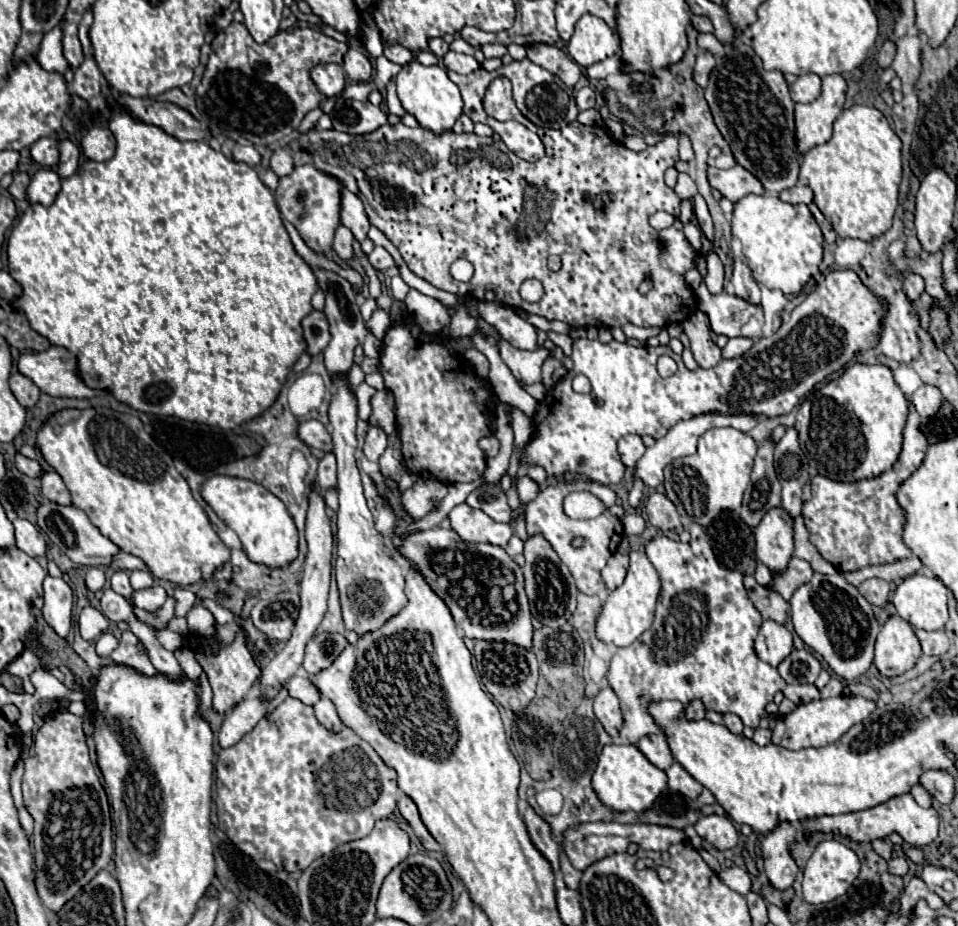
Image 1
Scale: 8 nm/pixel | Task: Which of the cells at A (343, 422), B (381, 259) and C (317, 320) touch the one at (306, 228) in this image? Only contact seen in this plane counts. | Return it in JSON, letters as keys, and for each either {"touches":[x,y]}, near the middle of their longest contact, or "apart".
{"A":"apart","B":"apart","C":"apart"}

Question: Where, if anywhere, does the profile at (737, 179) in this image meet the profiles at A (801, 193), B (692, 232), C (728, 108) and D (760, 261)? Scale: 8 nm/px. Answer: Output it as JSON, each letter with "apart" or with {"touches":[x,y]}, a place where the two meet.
{"A":"apart","B":"apart","C":{"touches":[753,176]},"D":{"touches":[749,194]}}

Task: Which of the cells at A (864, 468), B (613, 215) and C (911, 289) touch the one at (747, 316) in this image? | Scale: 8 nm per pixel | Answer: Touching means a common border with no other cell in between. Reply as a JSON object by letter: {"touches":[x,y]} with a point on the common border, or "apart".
{"A":"apart","B":{"touches":[695,298]},"C":"apart"}

